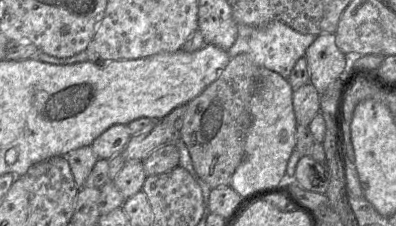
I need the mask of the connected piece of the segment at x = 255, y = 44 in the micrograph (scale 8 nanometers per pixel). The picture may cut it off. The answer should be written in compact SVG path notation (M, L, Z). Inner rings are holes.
M278 19L263 28L248 25L237 26L238 37L227 51L230 58L239 54L248 54L259 67L276 72L287 80L298 59L305 56L307 49L318 36L300 33Z

